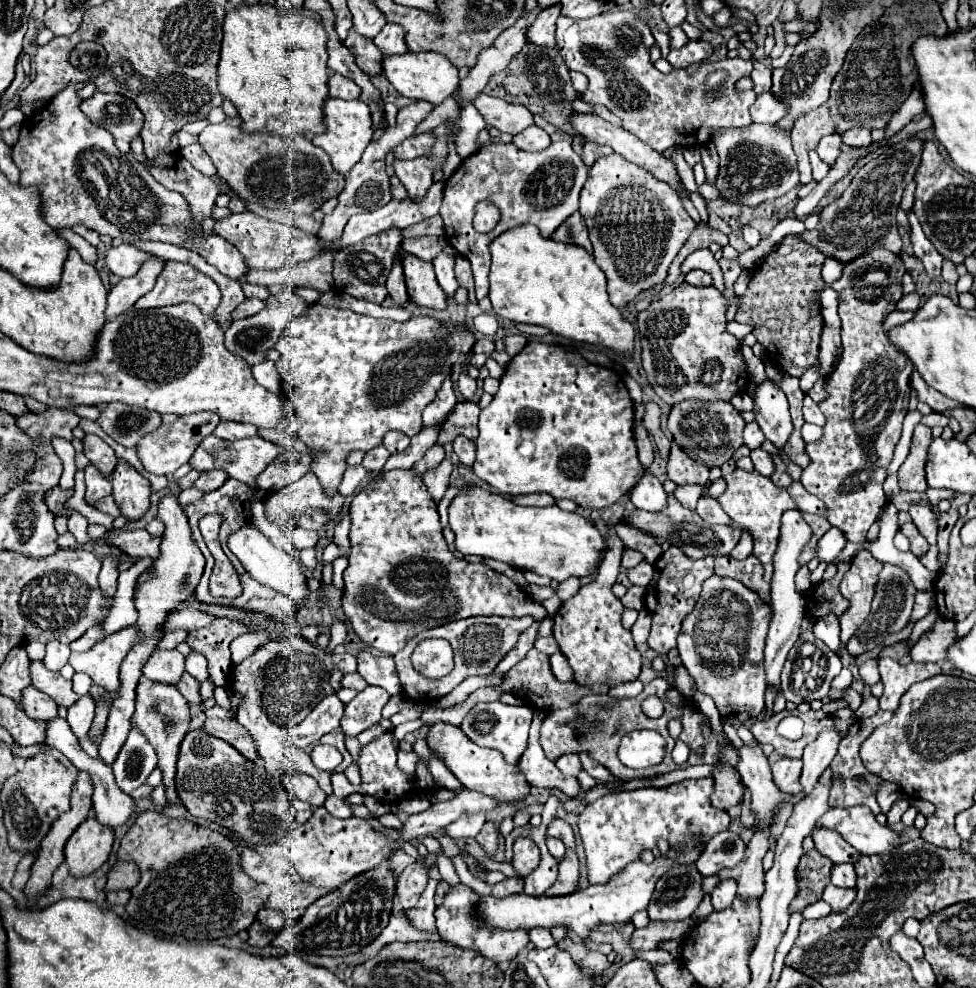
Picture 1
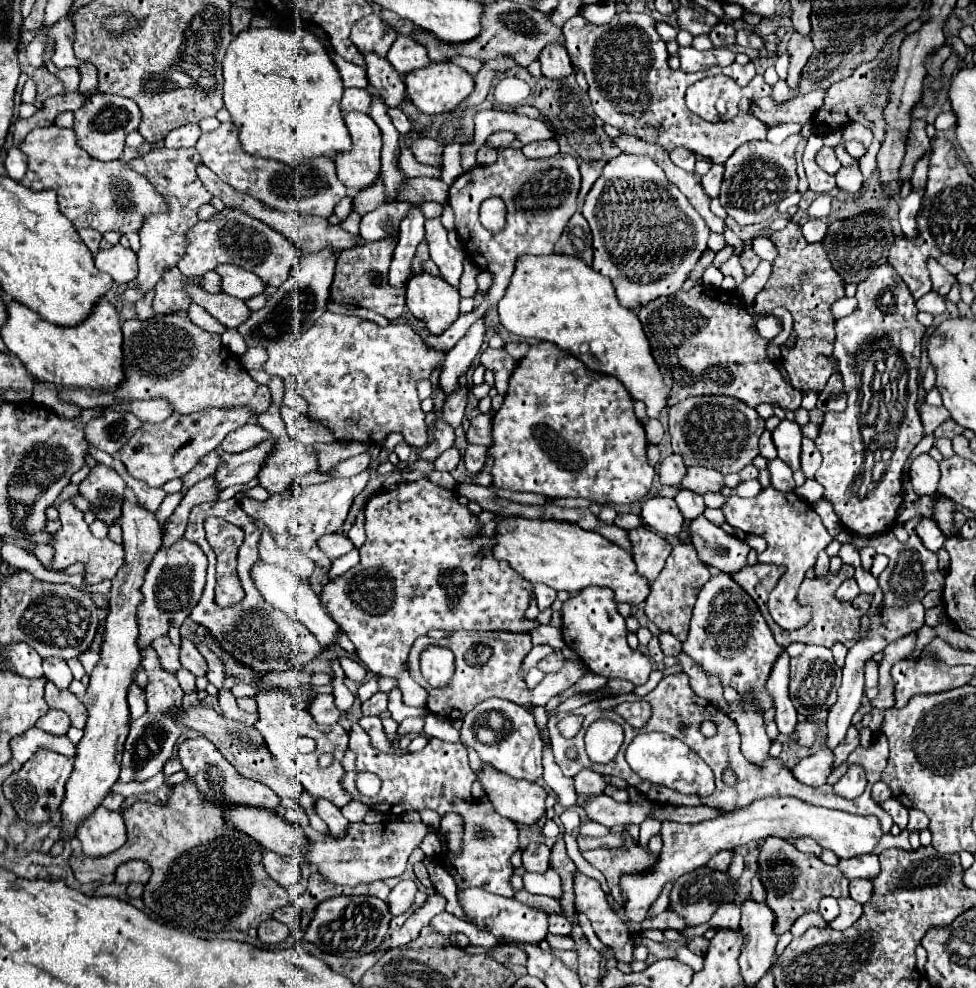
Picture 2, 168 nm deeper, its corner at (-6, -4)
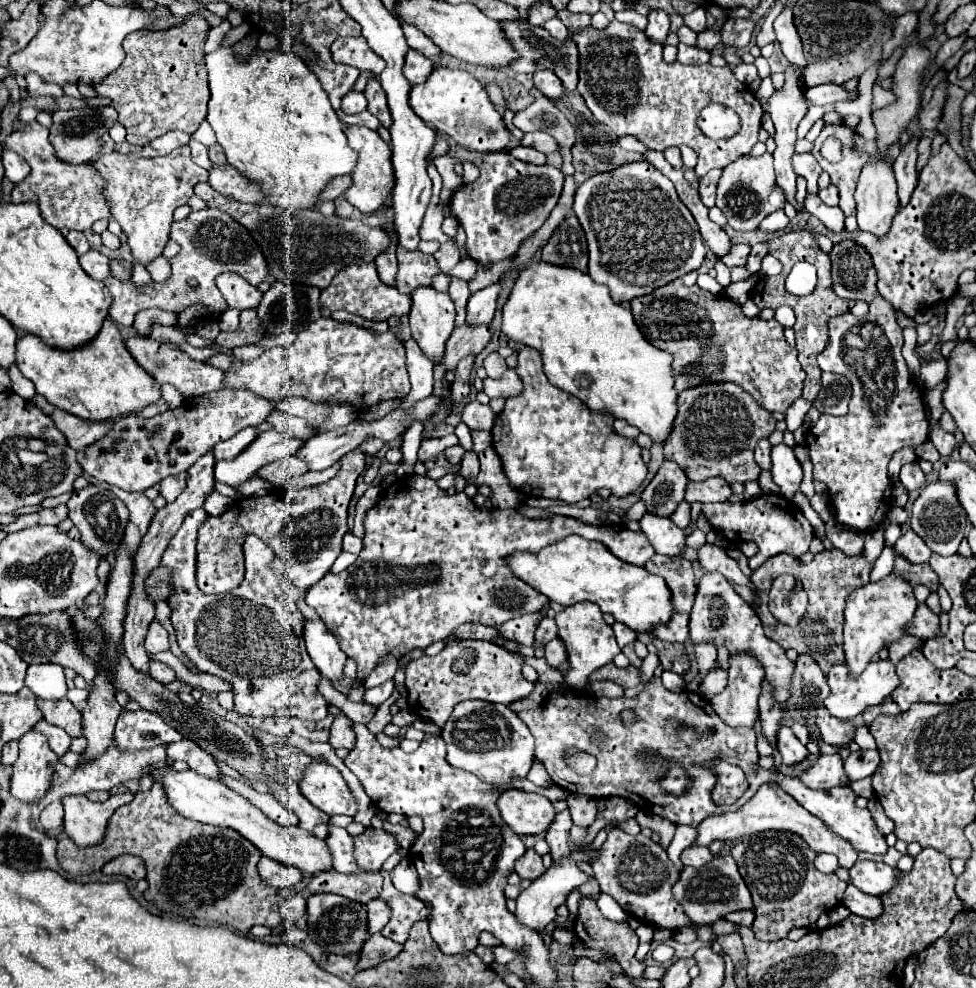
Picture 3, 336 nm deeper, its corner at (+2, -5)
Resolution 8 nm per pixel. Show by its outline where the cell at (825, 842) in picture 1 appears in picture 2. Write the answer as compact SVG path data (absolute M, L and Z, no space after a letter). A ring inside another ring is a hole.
M867 853L853 859L841 859L839 869L849 879L875 879L881 871L881 865L875 853Z

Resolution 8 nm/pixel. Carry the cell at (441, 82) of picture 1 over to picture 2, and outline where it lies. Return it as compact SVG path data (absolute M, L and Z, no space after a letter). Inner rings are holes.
M449 61L449 63L431 63L429 67L425 67L421 71L411 71L405 77L405 87L411 97L411 103L421 113L439 115L439 113L453 113L459 107L459 103L463 103L473 93L475 81L465 69L461 69Z

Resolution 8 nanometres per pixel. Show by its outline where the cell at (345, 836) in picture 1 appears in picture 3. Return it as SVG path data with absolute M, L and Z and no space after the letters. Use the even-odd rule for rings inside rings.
M367 828L363 834L353 838L355 842L355 862L359 872L377 872L383 862L397 852L399 842L397 836L387 832L385 828Z

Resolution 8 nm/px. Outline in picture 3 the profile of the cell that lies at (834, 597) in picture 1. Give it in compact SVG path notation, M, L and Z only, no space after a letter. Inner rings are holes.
M833 548L831 552L823 550L809 564L803 564L801 560L797 560L789 554L777 554L777 556L769 558L765 564L761 564L757 570L753 570L753 574L751 574L751 582L757 588L755 612L761 618L765 632L771 640L781 644L785 650L793 648L799 654L801 652L815 654L821 670L827 674L833 664L843 664L843 660L845 660L845 656L843 656L843 608L845 608L845 600L847 600L849 592L853 592L869 582L869 572L871 572L871 566L867 564L865 556L851 558L851 556L845 556L837 548ZM781 574L791 574L791 576L803 580L803 588L809 596L807 614L805 614L803 622L799 624L799 630L785 630L783 624L777 622L771 616L771 612L767 610L767 592L771 588L771 582Z

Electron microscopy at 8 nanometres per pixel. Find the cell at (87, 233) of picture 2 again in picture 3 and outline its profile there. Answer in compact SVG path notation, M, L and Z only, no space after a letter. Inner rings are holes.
M61 230L61 234L65 236L65 240L75 248L75 252L81 256L85 252L89 252L89 244L87 244L87 238L83 232L77 232L77 230Z

